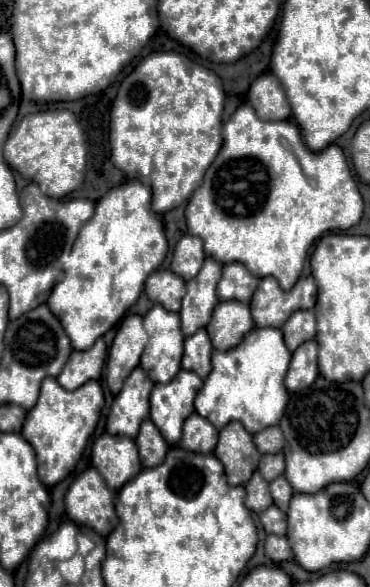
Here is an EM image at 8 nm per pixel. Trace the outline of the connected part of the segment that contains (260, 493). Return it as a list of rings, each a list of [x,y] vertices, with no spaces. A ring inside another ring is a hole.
[[[258,471],[246,483],[246,501],[244,503],[254,513],[262,513],[266,507],[272,505],[272,495],[270,495],[270,489],[268,489],[268,481],[264,481]]]

